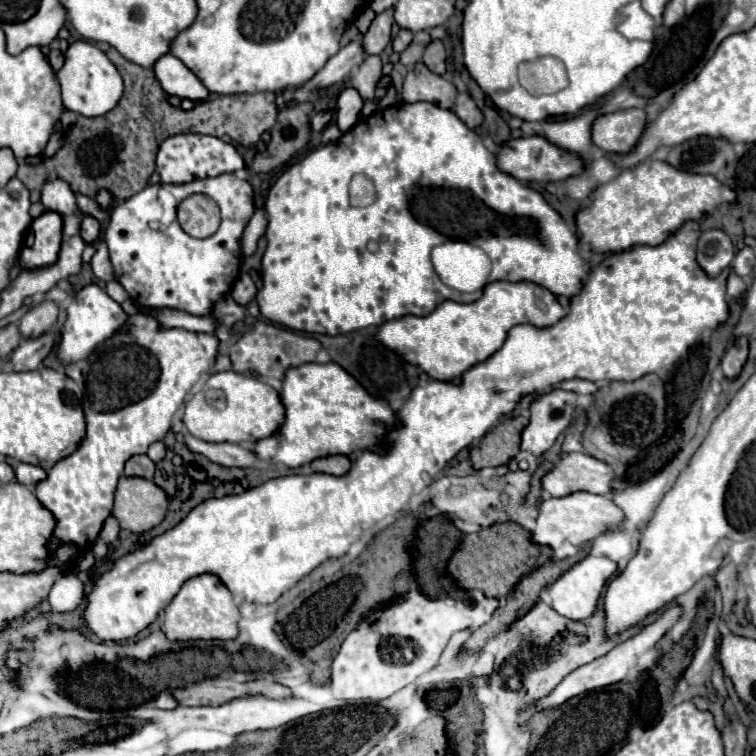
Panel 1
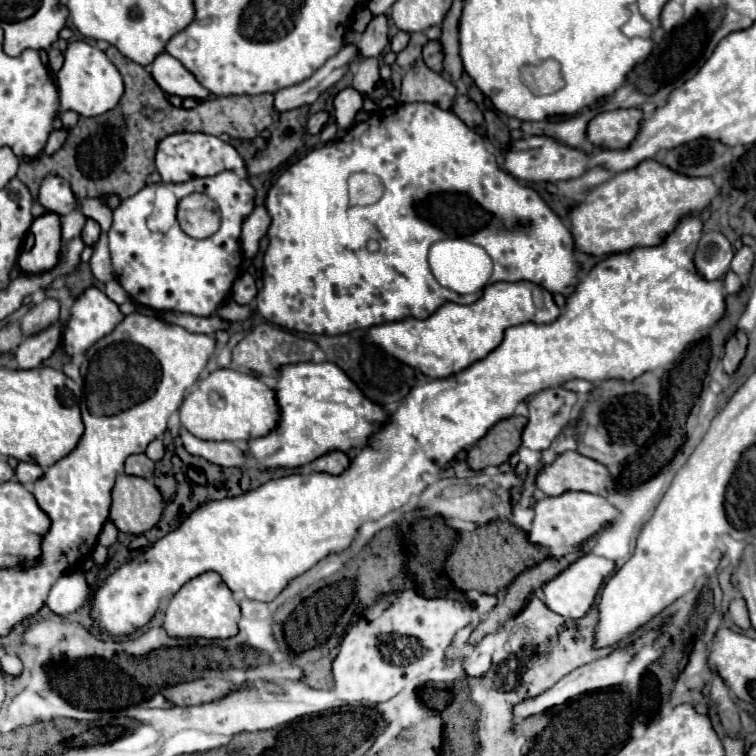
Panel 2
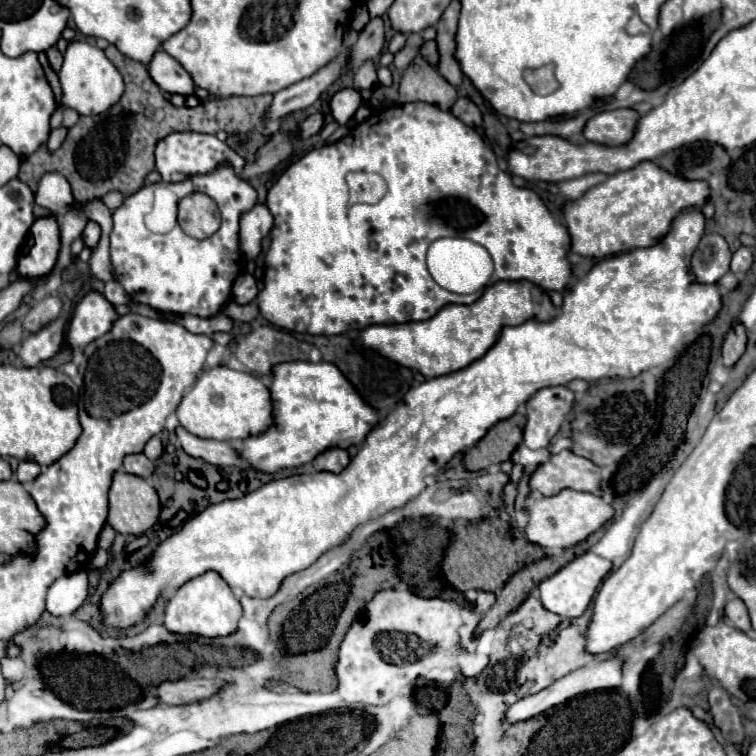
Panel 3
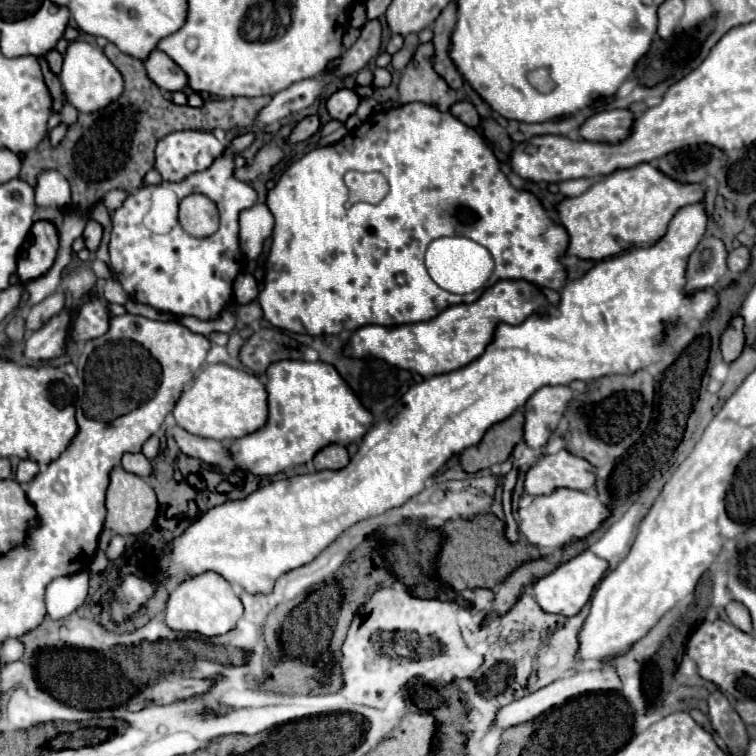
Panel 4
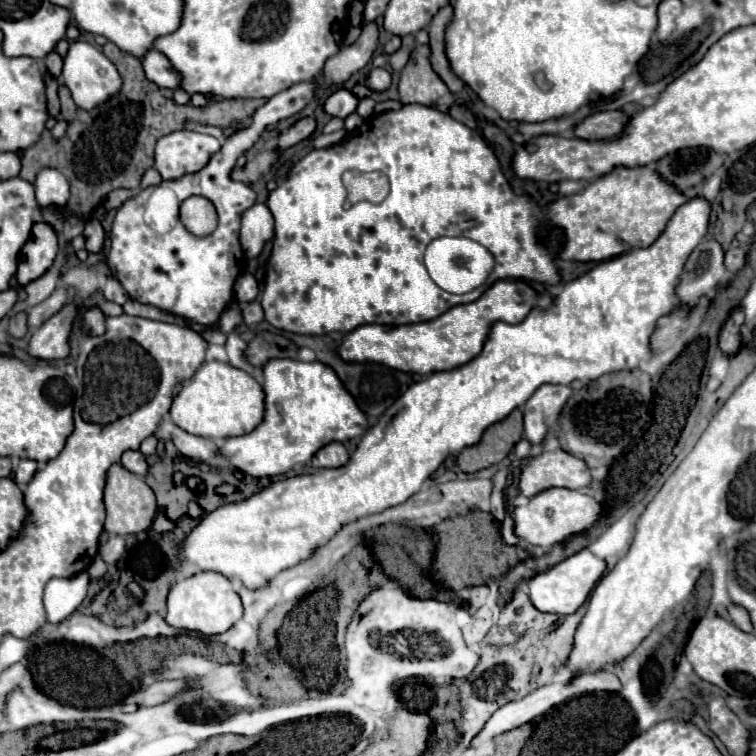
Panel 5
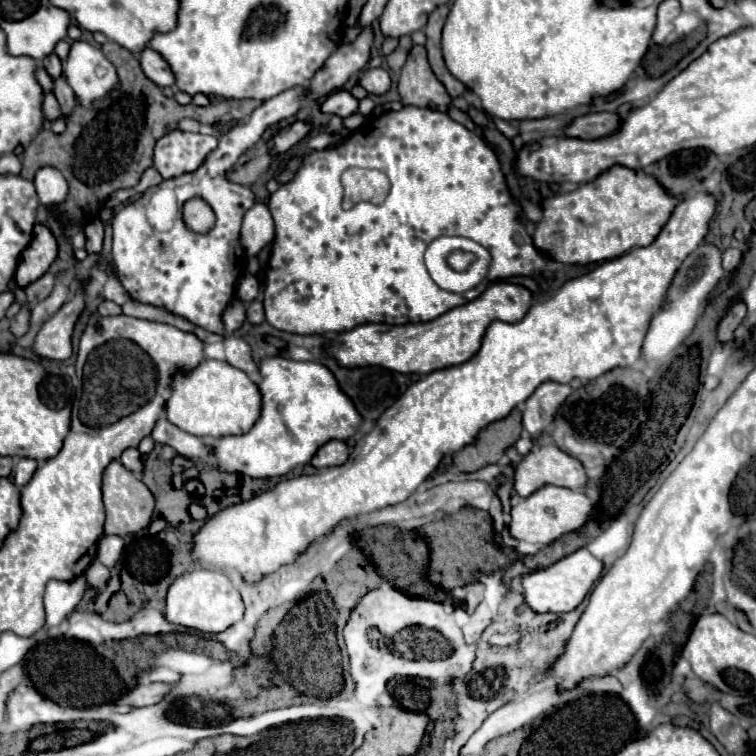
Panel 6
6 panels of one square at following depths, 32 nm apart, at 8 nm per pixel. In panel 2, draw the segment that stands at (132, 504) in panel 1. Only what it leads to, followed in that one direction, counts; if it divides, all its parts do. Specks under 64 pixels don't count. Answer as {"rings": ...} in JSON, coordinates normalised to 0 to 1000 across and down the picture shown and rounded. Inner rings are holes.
{"rings":[[[159,627],[153,632],[153,646],[148,648],[146,688],[159,704],[188,706],[212,690],[217,669],[217,659],[201,638]]]}

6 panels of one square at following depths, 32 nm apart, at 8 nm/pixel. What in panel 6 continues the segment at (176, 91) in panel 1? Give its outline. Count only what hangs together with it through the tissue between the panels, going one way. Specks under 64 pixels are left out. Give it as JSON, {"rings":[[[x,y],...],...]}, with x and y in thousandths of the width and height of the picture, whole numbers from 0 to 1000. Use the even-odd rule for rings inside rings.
{"rings":[[[190,63],[190,69],[185,69],[183,79],[185,79],[185,85],[188,85],[190,98],[193,98],[204,111],[209,111],[212,116],[217,116],[217,114],[230,114],[233,103],[230,103],[230,98],[228,98],[225,87],[220,85],[220,79],[217,79],[206,66]]]}

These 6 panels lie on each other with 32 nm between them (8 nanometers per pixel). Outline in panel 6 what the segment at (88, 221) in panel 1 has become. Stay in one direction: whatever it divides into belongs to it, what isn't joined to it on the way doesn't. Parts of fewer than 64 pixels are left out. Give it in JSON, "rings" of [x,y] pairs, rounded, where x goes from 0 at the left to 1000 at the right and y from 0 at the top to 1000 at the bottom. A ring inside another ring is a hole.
{"rings":[[[122,291],[111,299],[111,310],[114,310],[114,333],[116,336],[130,336],[135,331],[135,320],[138,320],[138,299],[135,291]]]}

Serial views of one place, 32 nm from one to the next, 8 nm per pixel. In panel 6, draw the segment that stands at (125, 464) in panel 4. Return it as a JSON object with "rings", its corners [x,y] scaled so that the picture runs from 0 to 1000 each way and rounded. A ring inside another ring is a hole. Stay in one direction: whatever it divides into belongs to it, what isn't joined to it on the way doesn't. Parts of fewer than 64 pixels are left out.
{"rings":[[[169,593],[169,595],[164,595],[161,603],[159,603],[159,611],[161,611],[169,622],[175,622],[175,624],[180,624],[180,627],[188,627],[188,624],[190,624],[188,601],[185,601],[180,593]]]}

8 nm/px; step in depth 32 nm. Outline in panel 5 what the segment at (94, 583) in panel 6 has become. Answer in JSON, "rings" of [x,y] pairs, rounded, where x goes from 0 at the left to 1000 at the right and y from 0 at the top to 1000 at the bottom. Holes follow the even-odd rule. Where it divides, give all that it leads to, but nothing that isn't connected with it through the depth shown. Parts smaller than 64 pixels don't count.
{"rings":[[[127,735],[127,738],[122,741],[122,746],[119,746],[119,751],[116,751],[116,759],[119,759],[119,765],[124,765],[124,767],[138,765],[138,762],[143,759],[143,754],[140,754],[140,743],[135,741],[135,735]]]}

